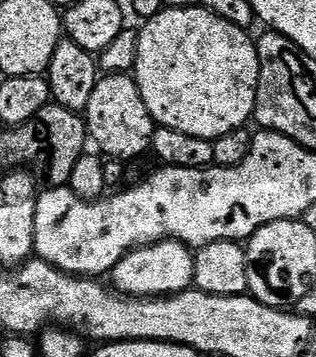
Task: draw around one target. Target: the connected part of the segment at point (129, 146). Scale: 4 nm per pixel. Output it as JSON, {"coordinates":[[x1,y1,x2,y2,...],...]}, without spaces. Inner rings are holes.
{"coordinates":[[105,74,100,77,91,93,91,102,87,102,83,113,87,136,102,148,106,157,130,162,136,156,148,153,153,146,155,121,143,102,136,79,129,74]]}

